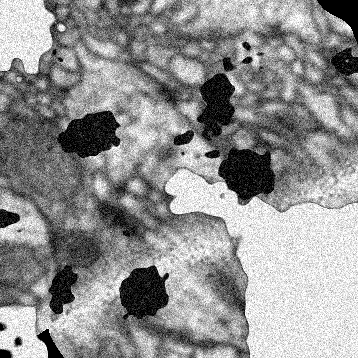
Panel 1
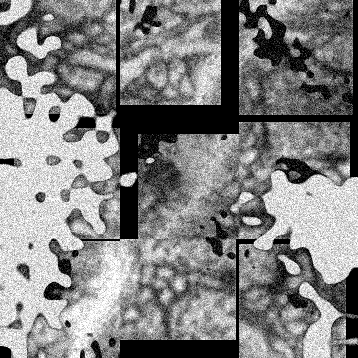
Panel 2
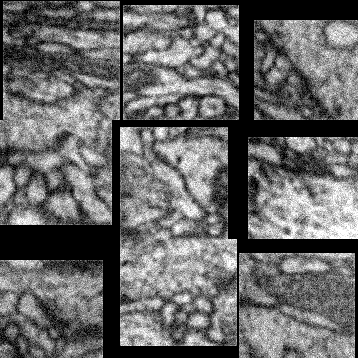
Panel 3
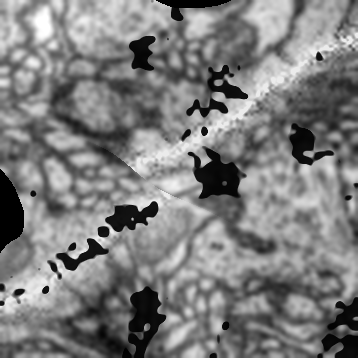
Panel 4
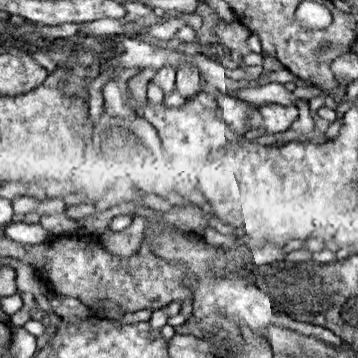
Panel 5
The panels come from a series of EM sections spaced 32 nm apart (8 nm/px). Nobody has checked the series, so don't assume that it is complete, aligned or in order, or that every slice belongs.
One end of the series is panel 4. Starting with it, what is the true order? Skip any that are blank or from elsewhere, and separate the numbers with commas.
4, 5, 2, 3, 1

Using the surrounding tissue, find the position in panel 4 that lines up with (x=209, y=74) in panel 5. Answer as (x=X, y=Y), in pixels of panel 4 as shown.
(x=237, y=304)

